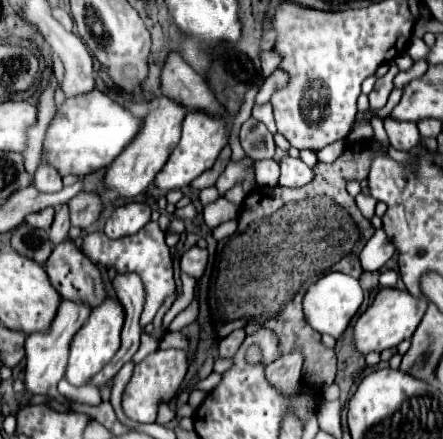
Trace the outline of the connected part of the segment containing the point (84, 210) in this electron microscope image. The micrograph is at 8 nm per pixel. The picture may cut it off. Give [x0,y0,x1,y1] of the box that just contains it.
[70,192,104,228]

